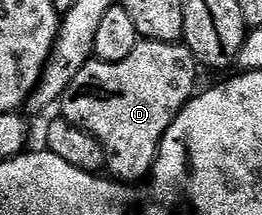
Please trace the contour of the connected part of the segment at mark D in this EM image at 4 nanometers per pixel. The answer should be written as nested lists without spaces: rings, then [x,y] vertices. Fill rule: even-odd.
[[[143,40],[135,47],[133,54],[129,54],[129,58],[121,58],[121,62],[112,64],[92,58],[65,90],[61,101],[62,119],[93,134],[93,138],[101,142],[107,159],[106,171],[114,179],[132,182],[131,180],[139,180],[142,176],[150,177],[164,134],[179,111],[196,95],[195,68],[197,69],[195,55],[182,42],[166,44],[156,40]]]

